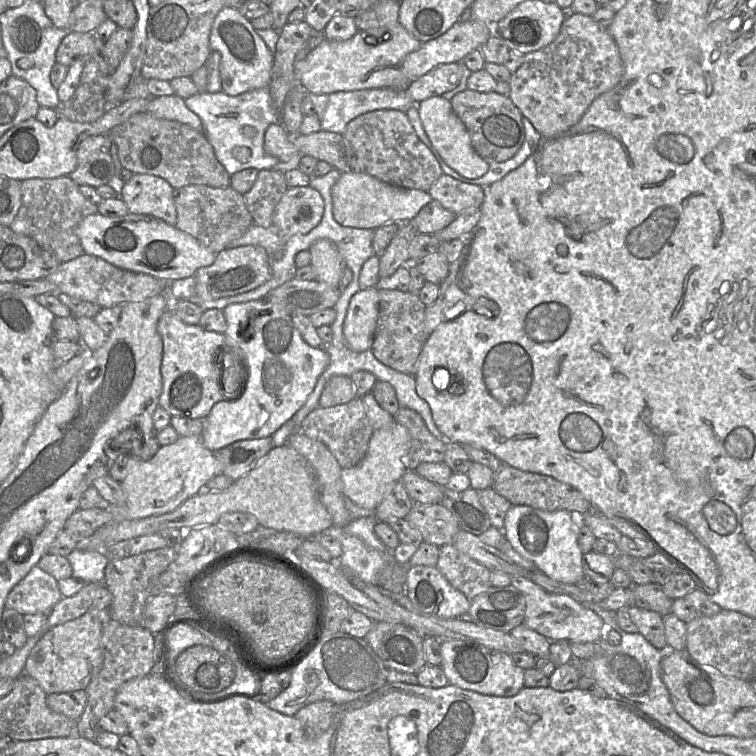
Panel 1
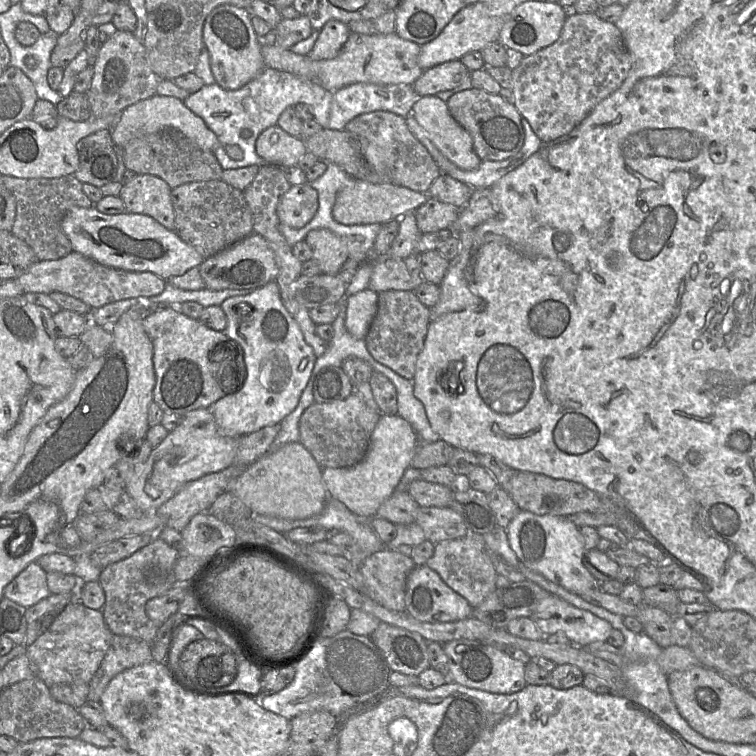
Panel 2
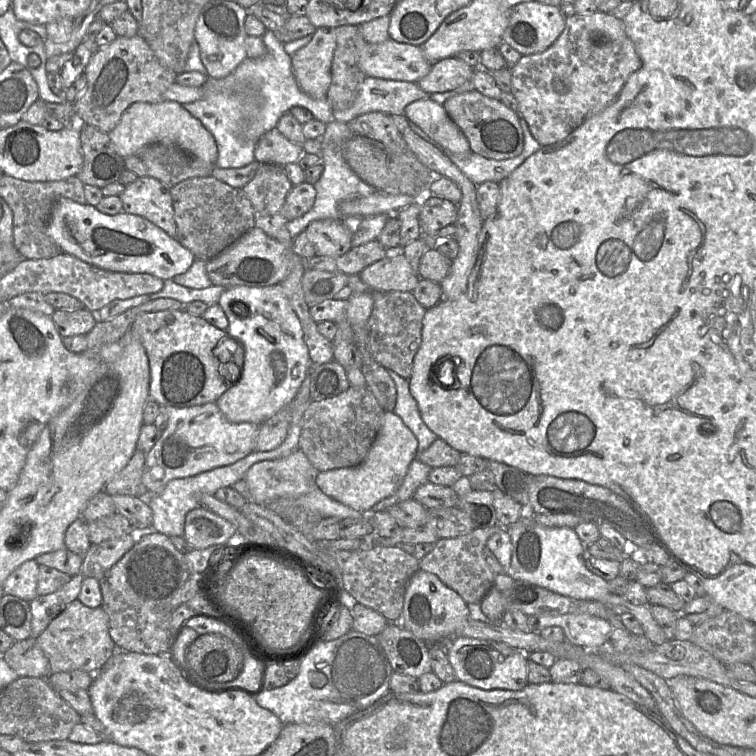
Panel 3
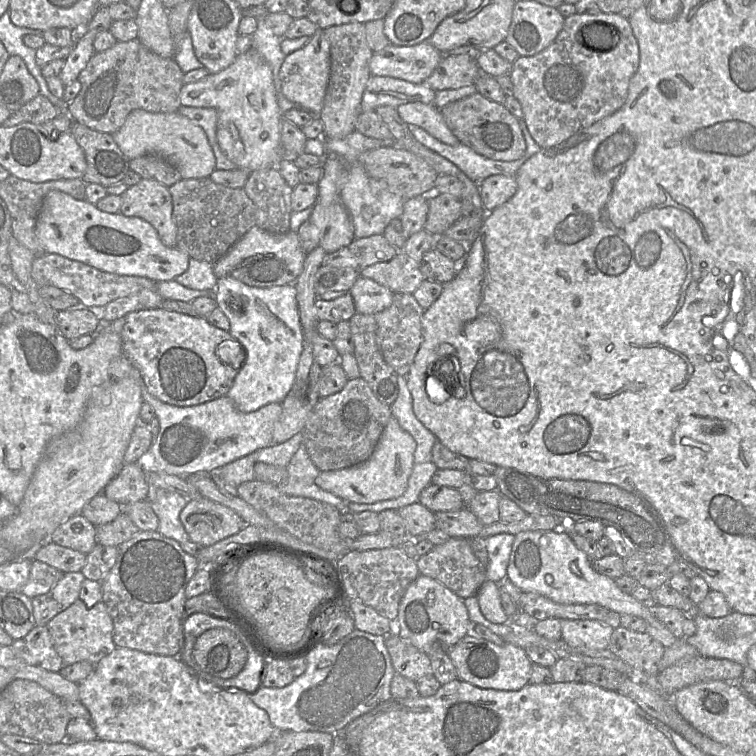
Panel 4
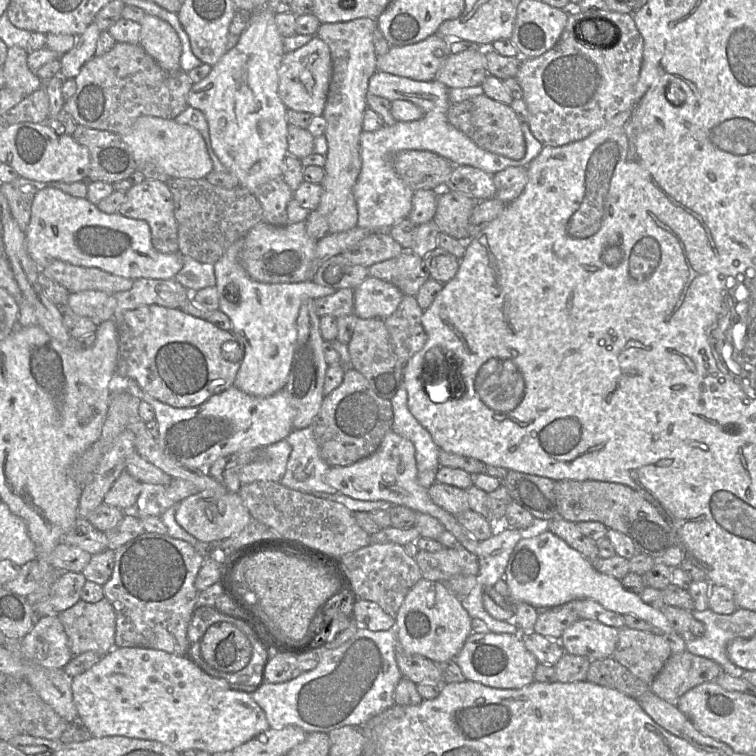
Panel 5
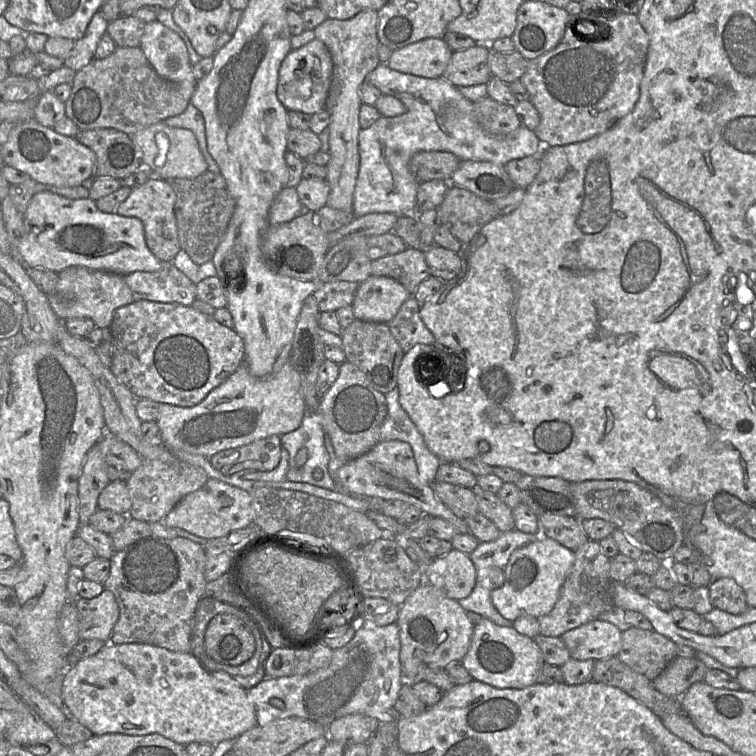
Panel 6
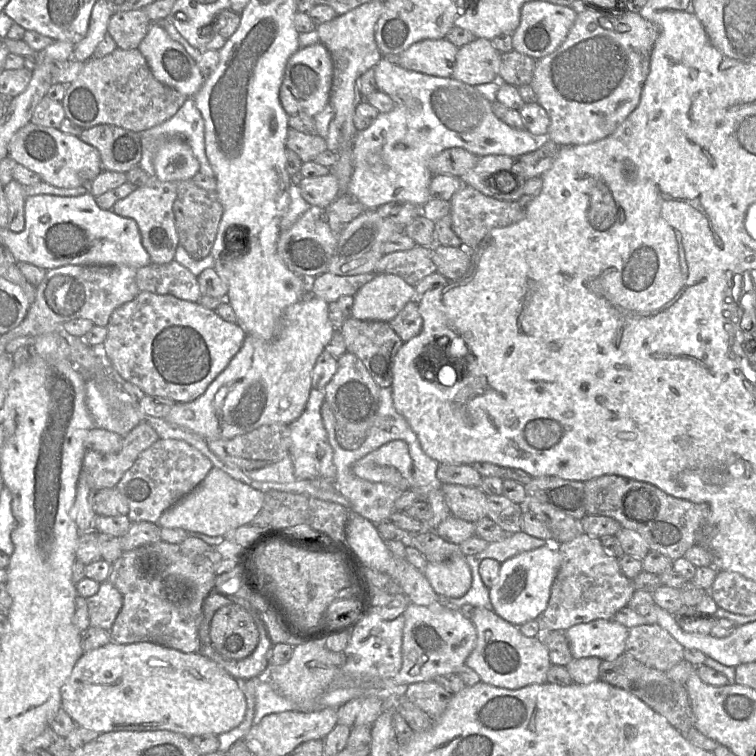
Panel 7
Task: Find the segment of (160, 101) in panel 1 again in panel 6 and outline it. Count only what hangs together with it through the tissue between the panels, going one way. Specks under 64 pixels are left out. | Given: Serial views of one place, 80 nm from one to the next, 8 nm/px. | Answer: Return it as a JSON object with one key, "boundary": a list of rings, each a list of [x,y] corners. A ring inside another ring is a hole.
{"boundary":[[[158,122],[130,135],[141,152],[143,166],[164,180],[172,178],[198,178],[208,170],[195,134],[185,128],[174,128]]]}

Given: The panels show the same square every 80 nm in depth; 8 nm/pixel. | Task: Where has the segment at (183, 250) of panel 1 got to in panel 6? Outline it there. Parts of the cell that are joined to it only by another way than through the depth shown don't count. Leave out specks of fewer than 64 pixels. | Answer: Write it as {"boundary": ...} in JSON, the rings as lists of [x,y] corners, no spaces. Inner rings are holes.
{"boundary":[[[38,192],[32,196],[24,214],[24,233],[18,245],[18,253],[26,267],[45,268],[60,273],[71,266],[86,267],[120,275],[135,271],[156,272],[166,262],[159,260],[148,248],[143,222],[116,212],[104,213],[91,198],[69,199],[52,192]]]}

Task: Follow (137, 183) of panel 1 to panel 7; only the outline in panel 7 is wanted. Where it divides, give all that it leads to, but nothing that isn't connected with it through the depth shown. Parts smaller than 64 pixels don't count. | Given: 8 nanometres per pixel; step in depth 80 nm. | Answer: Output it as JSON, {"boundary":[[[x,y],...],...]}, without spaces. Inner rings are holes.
{"boundary":[[[153,179],[146,186],[137,188],[127,197],[117,201],[112,209],[117,215],[132,218],[137,222],[143,247],[148,252],[153,264],[167,264],[175,258],[179,245],[173,211],[173,204],[176,198],[176,182],[162,182],[158,179]]]}

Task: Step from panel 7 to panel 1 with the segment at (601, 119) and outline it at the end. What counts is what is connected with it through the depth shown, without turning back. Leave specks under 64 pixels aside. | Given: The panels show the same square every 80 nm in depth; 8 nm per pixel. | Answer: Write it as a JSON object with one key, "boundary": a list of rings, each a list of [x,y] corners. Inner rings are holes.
{"boundary":[[[574,14],[565,19],[552,43],[524,55],[522,65],[511,75],[509,97],[542,137],[551,137],[577,124],[596,98],[618,84],[622,74],[620,52],[609,31],[588,15]]]}

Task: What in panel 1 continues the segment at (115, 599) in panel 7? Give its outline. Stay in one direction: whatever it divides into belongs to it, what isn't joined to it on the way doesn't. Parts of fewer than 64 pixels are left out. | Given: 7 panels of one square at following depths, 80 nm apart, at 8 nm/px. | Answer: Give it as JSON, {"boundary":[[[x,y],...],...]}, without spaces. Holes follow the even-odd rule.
{"boundary":[[[89,609],[85,614],[49,629],[29,653],[24,675],[35,679],[47,695],[85,690],[103,663],[103,623]]]}

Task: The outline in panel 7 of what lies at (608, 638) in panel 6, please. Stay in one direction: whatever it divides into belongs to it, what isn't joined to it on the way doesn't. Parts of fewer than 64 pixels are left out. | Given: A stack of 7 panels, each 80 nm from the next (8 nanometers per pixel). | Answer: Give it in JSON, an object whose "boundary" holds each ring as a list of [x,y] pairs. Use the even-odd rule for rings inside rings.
{"boundary":[[[596,619],[575,624],[564,633],[574,659],[598,657],[610,661],[626,652],[629,629],[614,620]]]}

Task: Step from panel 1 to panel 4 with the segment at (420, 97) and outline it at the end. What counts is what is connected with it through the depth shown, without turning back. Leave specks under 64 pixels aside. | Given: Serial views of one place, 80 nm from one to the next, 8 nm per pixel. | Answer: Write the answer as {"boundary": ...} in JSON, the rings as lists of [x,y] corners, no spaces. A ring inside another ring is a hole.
{"boundary":[[[445,54],[423,83],[435,91],[457,89],[475,84],[481,73],[476,59],[465,54]]]}

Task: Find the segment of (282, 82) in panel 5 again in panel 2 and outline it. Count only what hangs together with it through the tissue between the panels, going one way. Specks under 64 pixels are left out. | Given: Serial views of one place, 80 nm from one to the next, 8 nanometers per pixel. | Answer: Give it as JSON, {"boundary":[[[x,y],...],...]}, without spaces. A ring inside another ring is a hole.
{"boundary":[[[339,20],[328,21],[307,54],[313,60],[332,59],[338,55],[351,34],[349,26]]]}

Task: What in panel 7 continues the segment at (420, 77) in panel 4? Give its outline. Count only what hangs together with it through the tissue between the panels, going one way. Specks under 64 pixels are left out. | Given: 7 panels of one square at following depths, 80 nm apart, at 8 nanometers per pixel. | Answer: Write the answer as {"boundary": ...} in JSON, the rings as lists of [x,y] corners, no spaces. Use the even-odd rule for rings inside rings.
{"boundary":[[[446,38],[425,39],[400,53],[398,65],[432,76],[451,77],[457,51],[458,47]]]}

